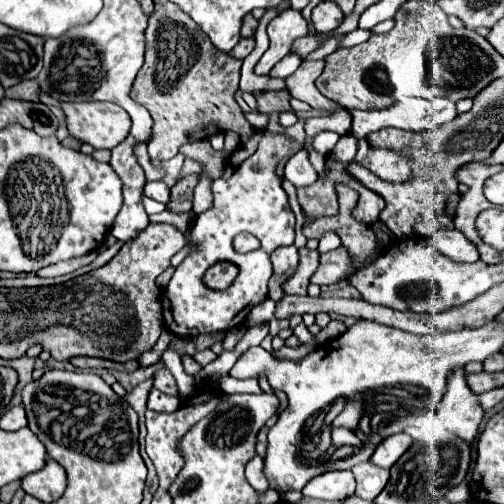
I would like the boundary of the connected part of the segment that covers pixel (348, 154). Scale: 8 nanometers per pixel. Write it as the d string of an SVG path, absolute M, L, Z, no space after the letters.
M343 135L337 141L335 149L331 151L331 157L335 157L337 161L343 161L343 163L351 163L355 153L357 153L357 139L353 135Z

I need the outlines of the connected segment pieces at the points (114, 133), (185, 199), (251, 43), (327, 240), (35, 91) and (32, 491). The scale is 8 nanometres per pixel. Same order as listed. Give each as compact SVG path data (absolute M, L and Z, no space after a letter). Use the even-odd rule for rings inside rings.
M61 103L69 133L95 149L113 149L131 129L131 117L115 103Z
M185 175L171 187L171 201L167 203L167 211L171 213L187 213L191 211L193 189L197 185L197 175Z
M241 39L237 43L237 47L233 51L229 51L229 55L237 57L237 59L245 59L253 51L253 47L255 47L255 39Z
M327 233L327 237L323 237L319 241L319 253L327 253L327 251L333 251L339 247L339 237L335 237L335 233Z
M21 81L19 85L13 85L5 91L5 97L11 99L23 99L23 101L39 101L39 85L37 81Z
M47 459L45 469L41 469L39 473L27 475L23 479L21 489L27 495L31 495L43 503L53 503L63 495L65 485L67 485L67 477L63 473L63 467L59 467L57 461Z

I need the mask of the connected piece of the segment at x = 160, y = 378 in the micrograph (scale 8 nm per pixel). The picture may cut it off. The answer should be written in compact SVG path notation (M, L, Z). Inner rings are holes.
M169 369L157 371L157 375L155 375L155 389L163 391L167 395L179 395L177 385L175 385L175 379L173 379L173 375L171 375Z

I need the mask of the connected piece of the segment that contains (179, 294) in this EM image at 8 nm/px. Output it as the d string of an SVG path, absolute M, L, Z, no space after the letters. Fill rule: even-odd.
M257 129L255 135L229 157L223 177L213 181L213 185L211 185L211 191L213 191L213 197L215 197L213 207L209 211L205 211L205 213L195 217L193 227L191 227L191 235L189 235L191 251L187 253L183 263L175 269L167 289L163 291L163 321L165 321L165 327L169 331L173 331L175 335L197 337L197 335L203 335L203 333L229 331L233 327L243 325L247 321L249 309L259 305L261 301L265 301L265 297L267 297L267 281L269 281L269 277L273 273L269 253L275 251L281 245L293 245L293 239L295 239L295 231L293 231L295 217L293 217L293 213L289 209L287 193L281 187L281 179L275 175L277 161L281 157L285 157L287 153L291 153L291 149L293 149L293 141L285 139L283 135L275 135L275 133L267 131L267 129ZM255 165L259 165L261 169L255 171ZM237 233L251 233L251 235L255 235L261 241L261 249L257 249L253 253L245 253L245 255L237 253L231 247L231 241L233 241L233 237ZM217 261L231 261L231 263L235 263L239 267L239 275L237 275L237 279L233 281L233 285L229 289L225 289L225 291L215 295L215 291L211 291L211 289L207 289L203 285L201 277Z

